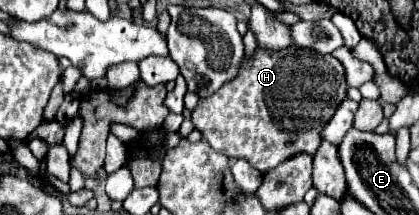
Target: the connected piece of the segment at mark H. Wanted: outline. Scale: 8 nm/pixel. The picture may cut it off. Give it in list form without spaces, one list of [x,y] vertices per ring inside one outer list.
[[[286,47],[278,53],[258,49],[252,61],[242,61],[242,73],[234,81],[222,85],[214,97],[200,99],[196,93],[188,91],[184,97],[184,107],[188,111],[196,107],[192,111],[192,123],[214,151],[232,159],[246,159],[254,169],[266,173],[266,169],[272,169],[298,151],[314,155],[314,149],[318,149],[318,141],[322,139],[322,125],[326,125],[326,121],[334,115],[334,109],[340,105],[340,101],[346,99],[346,87],[344,65],[332,55],[320,55],[312,49],[300,47]]]

